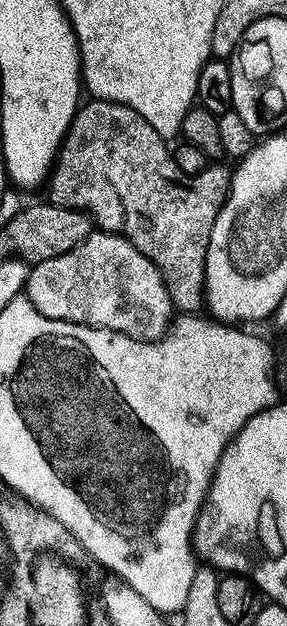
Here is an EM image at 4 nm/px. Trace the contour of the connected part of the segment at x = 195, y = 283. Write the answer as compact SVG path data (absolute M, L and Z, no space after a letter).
M87 101L78 108L73 122L69 124L61 150L53 162L47 178L48 204L80 209L89 214L98 230L118 233L130 241L144 257L155 263L163 275L174 310L181 315L200 314L203 309L205 256L215 219L229 195L230 170L225 170L221 163L213 163L199 175L188 177L179 171L170 146L165 146L168 145L166 138L160 137L155 127L139 115L139 111L131 111L131 107L114 101Z

